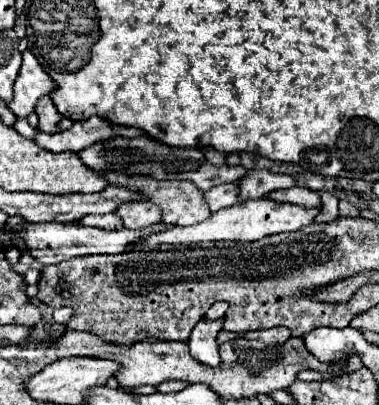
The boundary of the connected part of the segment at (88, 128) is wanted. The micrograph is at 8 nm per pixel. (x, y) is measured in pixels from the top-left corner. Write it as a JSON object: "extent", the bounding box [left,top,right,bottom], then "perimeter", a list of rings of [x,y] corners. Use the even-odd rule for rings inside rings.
{"extent":[35,116,117,152],"perimeter":[[[93,116],[89,120],[75,122],[65,132],[57,132],[57,134],[39,132],[35,142],[49,152],[65,152],[65,150],[81,152],[81,148],[87,148],[89,144],[97,144],[101,140],[109,140],[113,136],[117,136],[113,122]]]}

